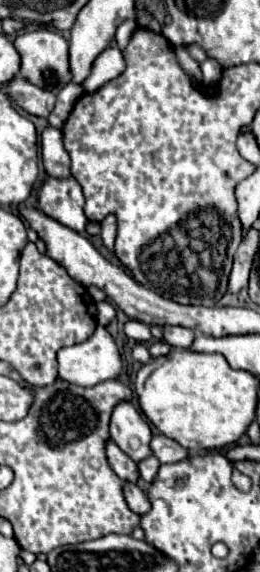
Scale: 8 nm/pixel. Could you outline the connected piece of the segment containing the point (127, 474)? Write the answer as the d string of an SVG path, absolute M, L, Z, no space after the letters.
M109 438L107 444L105 444L105 452L107 452L107 460L109 460L109 466L115 470L115 474L121 478L121 480L131 480L131 482L137 482L139 478L139 472L137 472L137 464L125 454L119 450L119 446Z

